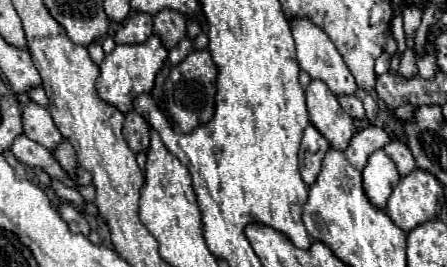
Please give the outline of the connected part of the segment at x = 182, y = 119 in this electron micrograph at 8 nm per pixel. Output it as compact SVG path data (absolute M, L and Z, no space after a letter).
M192 51L180 65L170 69L170 75L164 85L166 111L182 133L192 133L200 123L208 123L214 115L214 91L216 91L218 67L212 61L212 55L204 51Z

